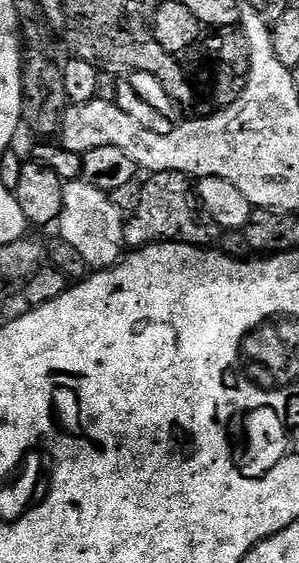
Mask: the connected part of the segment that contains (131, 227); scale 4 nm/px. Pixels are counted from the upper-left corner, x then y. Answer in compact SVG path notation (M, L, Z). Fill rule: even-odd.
M160 171L148 179L151 180L142 184L143 192L137 209L130 212L123 228L123 241L128 248L138 249L152 243L187 243L191 247L207 249L218 240L221 234L219 223L213 221L209 209L205 209L196 184L188 176L181 175L178 171Z

